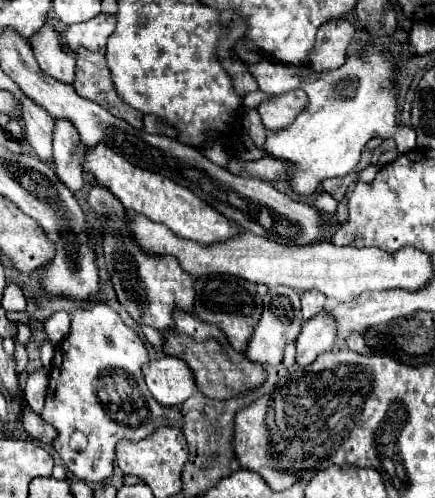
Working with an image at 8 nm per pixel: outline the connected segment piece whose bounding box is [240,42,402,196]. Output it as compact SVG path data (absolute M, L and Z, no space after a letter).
M362 44L356 52L348 54L346 62L336 70L326 72L314 72L308 66L296 68L296 66L284 66L282 62L276 62L272 58L262 58L256 66L248 66L252 76L258 82L258 88L266 94L284 94L288 90L304 90L310 98L308 110L296 118L296 122L280 132L270 132L266 138L266 144L262 150L258 150L248 138L244 138L244 152L240 158L252 160L262 156L280 158L290 164L290 186L298 194L312 194L324 178L336 178L350 174L356 164L360 162L360 154L368 140L372 138L392 138L396 132L396 116L398 116L398 84L396 74L402 70L402 54L392 60L386 60L386 54L376 44Z

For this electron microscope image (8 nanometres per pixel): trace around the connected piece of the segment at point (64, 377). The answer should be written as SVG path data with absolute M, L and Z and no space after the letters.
M96 304L94 308L82 310L76 308L70 312L72 328L66 340L56 346L52 366L50 366L50 384L46 394L46 406L42 410L42 418L58 430L58 438L54 440L54 450L64 460L66 468L84 482L102 482L112 476L114 464L114 448L118 440L142 440L150 436L156 428L166 424L180 424L178 408L160 406L148 392L142 366L150 362L148 352L136 330L128 328L122 318L106 304Z

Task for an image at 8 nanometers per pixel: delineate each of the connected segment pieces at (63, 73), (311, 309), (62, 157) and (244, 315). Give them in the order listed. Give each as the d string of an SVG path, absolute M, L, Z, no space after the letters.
M46 26L44 30L40 30L40 34L36 38L32 38L30 44L32 44L32 50L38 58L40 68L48 76L52 76L64 84L74 82L76 58L60 46L58 36L52 26Z
M306 290L302 294L302 318L308 320L314 314L318 314L326 304L326 296L320 294L318 290Z
M56 120L54 130L54 166L58 178L68 186L70 192L84 188L84 156L86 146L80 142L74 126L64 120Z
M210 274L210 276L200 276L194 282L194 290L196 290L194 312L204 322L212 322L220 326L228 342L232 342L232 348L244 352L262 314L262 296L256 292L256 284L228 274Z

